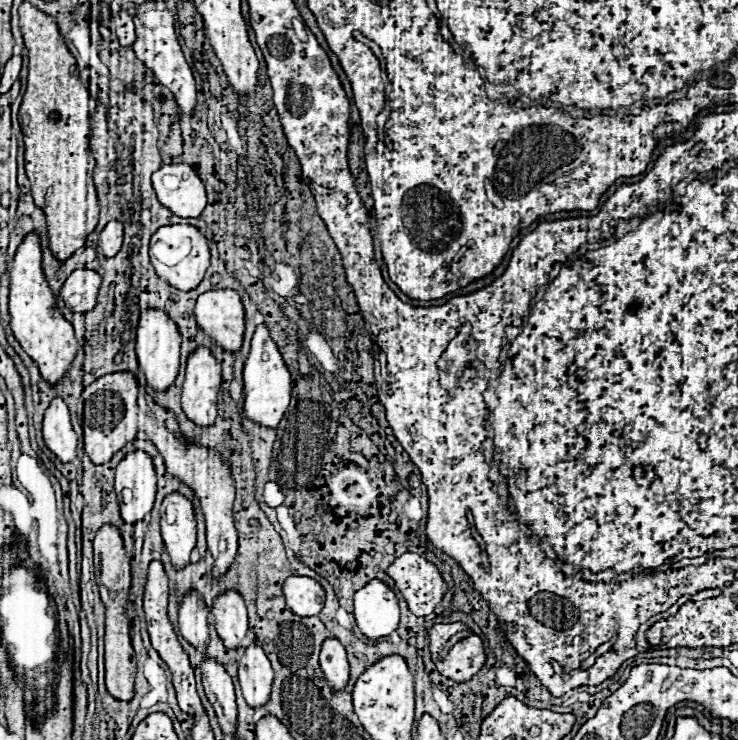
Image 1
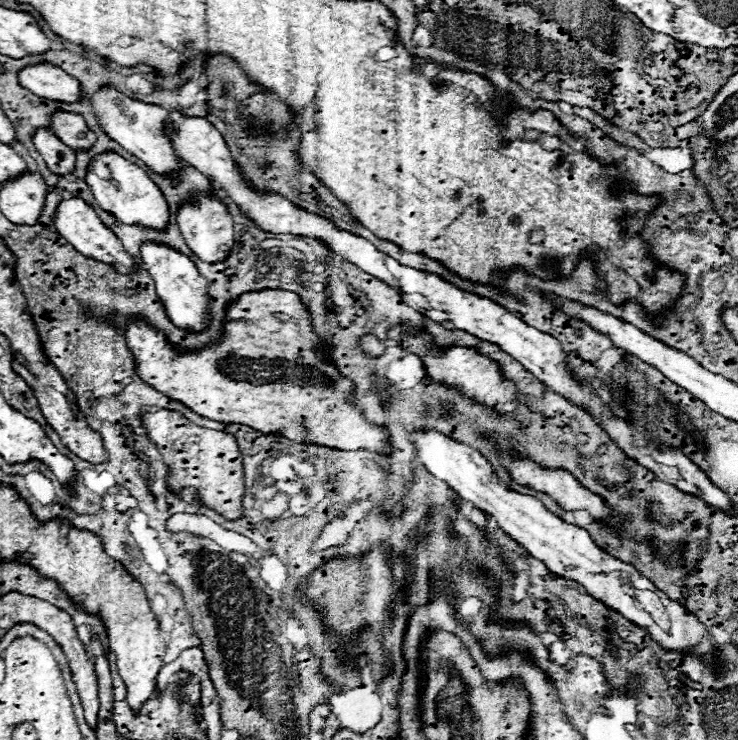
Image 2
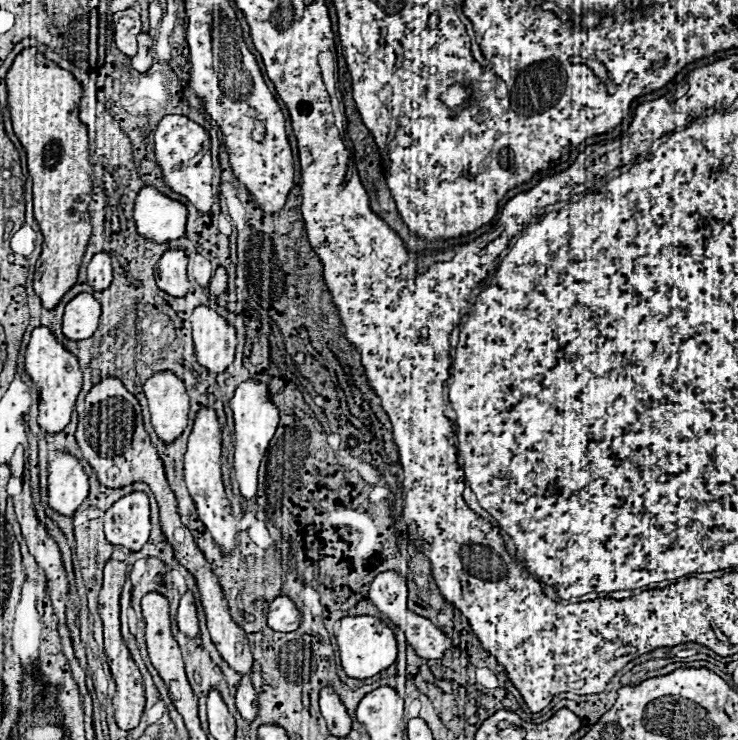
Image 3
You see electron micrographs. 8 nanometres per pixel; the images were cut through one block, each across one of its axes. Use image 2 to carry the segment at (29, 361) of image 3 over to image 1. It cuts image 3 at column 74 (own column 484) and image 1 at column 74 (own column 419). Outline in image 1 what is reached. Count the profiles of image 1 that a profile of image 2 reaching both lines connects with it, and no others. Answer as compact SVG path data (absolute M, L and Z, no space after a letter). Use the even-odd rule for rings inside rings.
M30 232L22 244L18 246L12 268L10 268L10 326L20 342L20 346L26 350L26 354L38 364L40 374L46 382L56 384L64 372L68 372L70 362L76 356L78 344L74 338L72 324L62 316L62 312L56 306L56 298L46 282L44 268L42 268L42 248L40 248L40 236L36 232Z

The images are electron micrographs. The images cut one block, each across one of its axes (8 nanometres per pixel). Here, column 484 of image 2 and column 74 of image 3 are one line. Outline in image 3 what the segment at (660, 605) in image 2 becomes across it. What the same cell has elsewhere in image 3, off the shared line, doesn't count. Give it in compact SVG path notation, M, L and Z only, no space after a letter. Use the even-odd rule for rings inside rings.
M60 450L56 460L50 462L48 472L48 504L58 514L72 516L88 496L88 476L82 464Z

